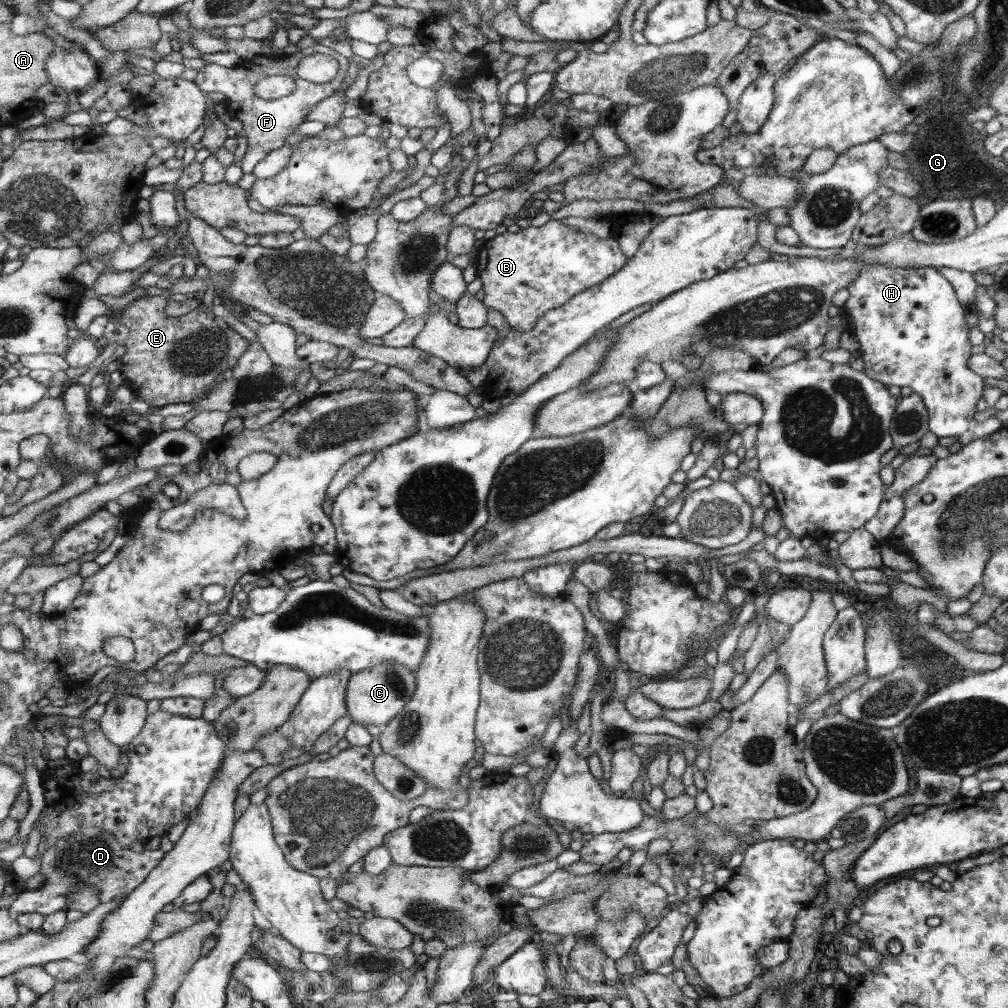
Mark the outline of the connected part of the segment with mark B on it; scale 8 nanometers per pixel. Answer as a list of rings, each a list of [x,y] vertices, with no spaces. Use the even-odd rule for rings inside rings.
[[[549,218],[540,227],[520,224],[516,228],[497,234],[478,251],[477,276],[482,280],[483,304],[502,313],[512,331],[528,332],[536,326],[544,314],[568,303],[570,298],[579,295],[590,287],[611,278],[627,263],[618,242],[612,238],[599,238],[592,232],[585,234],[576,226],[568,226],[561,220]]]

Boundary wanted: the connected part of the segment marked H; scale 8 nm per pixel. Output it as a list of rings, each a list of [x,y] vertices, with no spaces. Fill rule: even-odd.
[[[856,260],[862,267],[862,272],[856,280],[852,280],[848,290],[850,291],[850,298],[842,307],[842,314],[847,318],[847,330],[855,334],[860,343],[859,353],[864,361],[864,372],[869,377],[875,377],[876,380],[882,381],[888,386],[908,386],[912,388],[913,392],[923,398],[926,410],[929,414],[928,430],[936,434],[938,438],[958,438],[958,442],[962,445],[968,444],[974,440],[983,439],[988,434],[992,434],[1002,427],[1002,421],[996,418],[989,418],[984,422],[978,422],[974,419],[974,414],[977,411],[978,401],[982,399],[982,386],[984,380],[980,375],[968,367],[968,358],[970,358],[970,348],[972,345],[968,340],[969,324],[966,322],[966,306],[962,305],[955,294],[955,288],[948,279],[944,278],[940,271],[930,266],[922,266],[922,268],[902,268],[902,266],[891,266],[888,264],[866,264],[862,260]]]

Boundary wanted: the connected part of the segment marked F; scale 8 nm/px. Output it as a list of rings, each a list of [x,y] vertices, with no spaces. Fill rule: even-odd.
[[[257,55],[254,60],[241,61],[234,67],[224,68],[218,64],[206,64],[200,68],[195,84],[205,92],[218,92],[224,95],[224,102],[227,114],[240,120],[245,130],[247,138],[247,152],[243,160],[239,163],[243,173],[253,173],[253,169],[263,161],[272,151],[288,144],[286,137],[294,134],[295,128],[308,118],[308,112],[316,107],[316,104],[333,96],[341,88],[342,82],[348,71],[348,58],[340,56],[340,72],[331,82],[327,84],[313,84],[299,78],[296,74],[299,56],[268,56]],[[283,75],[295,80],[295,88],[291,94],[284,96],[276,101],[262,101],[256,97],[253,87],[257,81],[268,76]]]

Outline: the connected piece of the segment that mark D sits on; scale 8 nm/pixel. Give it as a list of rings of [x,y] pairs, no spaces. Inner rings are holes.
[[[84,826],[83,832],[74,832],[66,838],[56,840],[43,854],[40,854],[40,873],[46,876],[46,882],[38,890],[19,890],[13,898],[12,920],[16,921],[18,914],[38,912],[45,917],[60,910],[67,911],[66,895],[68,891],[80,883],[90,883],[100,887],[100,902],[106,903],[112,899],[132,892],[143,880],[146,880],[149,872],[154,870],[165,852],[162,849],[143,850],[134,852],[128,848],[122,848],[120,842],[114,838],[114,834],[106,833],[102,826]]]

